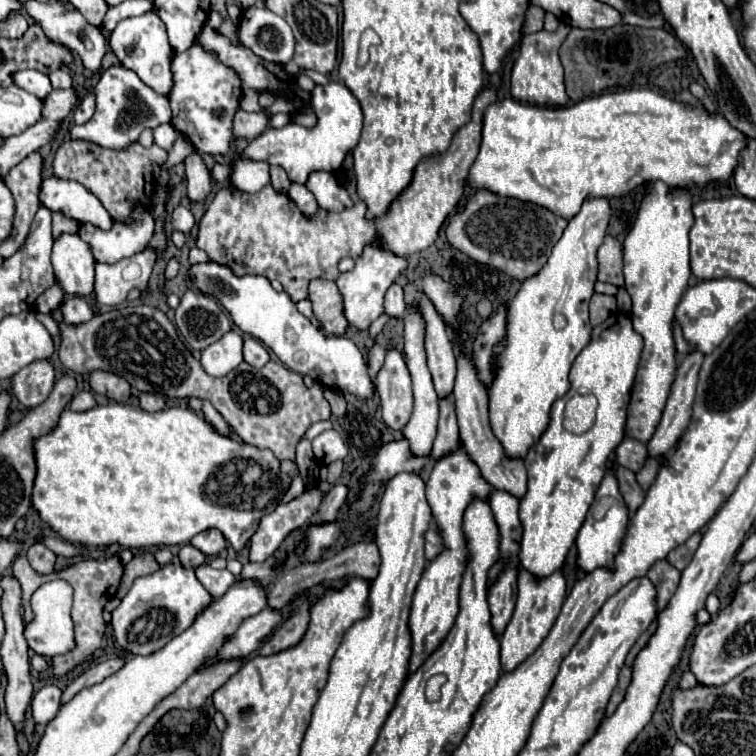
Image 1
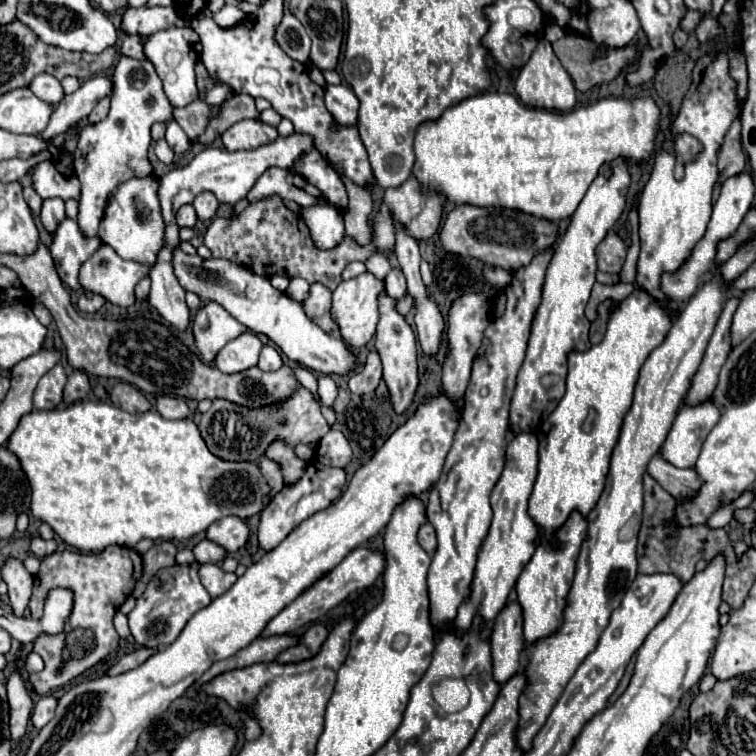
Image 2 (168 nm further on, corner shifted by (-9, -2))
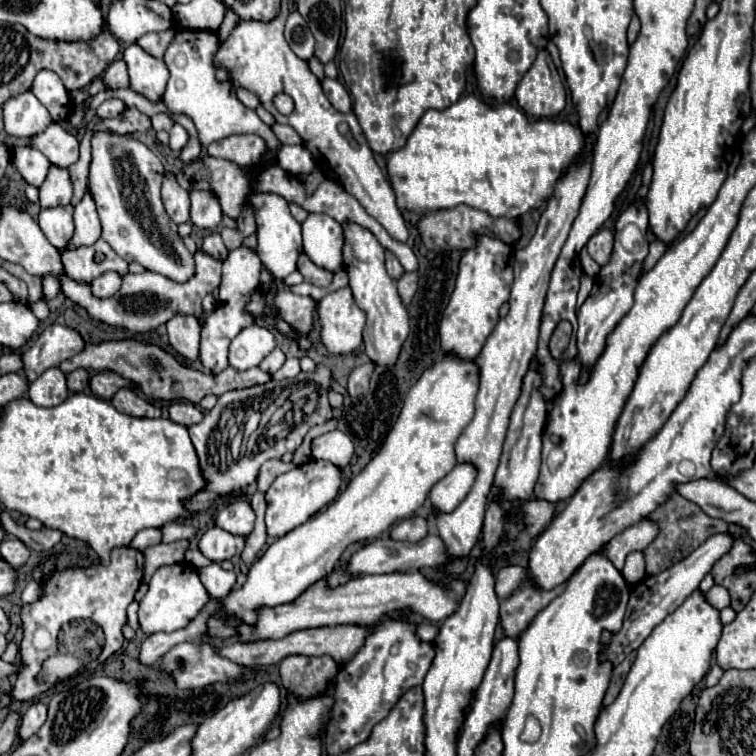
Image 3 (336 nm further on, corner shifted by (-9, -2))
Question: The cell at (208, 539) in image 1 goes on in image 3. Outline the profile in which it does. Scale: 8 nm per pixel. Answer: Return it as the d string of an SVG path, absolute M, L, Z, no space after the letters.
M240 499L224 507L216 515L216 527L222 527L224 531L230 531L232 535L242 535L242 537L250 535L250 531L254 529L254 511L250 503Z

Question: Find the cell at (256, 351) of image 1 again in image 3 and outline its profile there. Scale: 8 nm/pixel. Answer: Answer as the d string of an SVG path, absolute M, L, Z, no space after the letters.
M276 347L270 355L266 355L264 359L262 359L262 363L258 365L262 371L268 371L268 373L276 373L282 365L284 365L284 361L286 361L286 357L284 357L284 353Z

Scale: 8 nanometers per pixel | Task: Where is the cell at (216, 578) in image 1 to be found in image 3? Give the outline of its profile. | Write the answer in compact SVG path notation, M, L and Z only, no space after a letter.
M210 563L202 569L198 569L198 575L200 575L200 581L206 587L210 599L216 599L216 601L224 599L236 585L234 571L224 571L218 563Z

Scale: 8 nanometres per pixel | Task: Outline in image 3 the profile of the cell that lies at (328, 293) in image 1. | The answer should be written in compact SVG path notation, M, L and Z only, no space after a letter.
M278 291L274 297L274 305L282 311L282 317L300 333L310 333L314 325L314 313L318 301L312 297L296 295L290 291Z

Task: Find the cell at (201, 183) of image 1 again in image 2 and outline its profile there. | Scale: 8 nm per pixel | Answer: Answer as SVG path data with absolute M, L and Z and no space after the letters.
M204 191L204 193L200 193L200 195L194 199L192 205L194 205L194 209L196 209L198 219L208 221L208 219L214 219L214 215L216 215L220 203L218 203L218 199L216 199L212 193Z

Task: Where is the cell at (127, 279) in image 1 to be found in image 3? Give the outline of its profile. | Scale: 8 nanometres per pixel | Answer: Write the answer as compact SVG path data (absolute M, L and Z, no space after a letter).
M98 239L90 247L80 247L76 251L62 251L62 265L70 279L76 283L92 283L98 275L114 271L120 277L128 273L128 263L116 255L116 251L104 241Z

